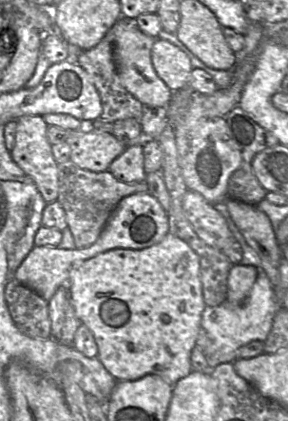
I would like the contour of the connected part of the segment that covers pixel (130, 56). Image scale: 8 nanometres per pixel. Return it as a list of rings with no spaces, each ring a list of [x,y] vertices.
[[[120,17],[113,25],[112,31],[116,35],[113,56],[123,87],[145,107],[168,107],[173,91],[158,76],[151,59],[151,50],[156,38],[142,32],[136,20],[130,18]]]

